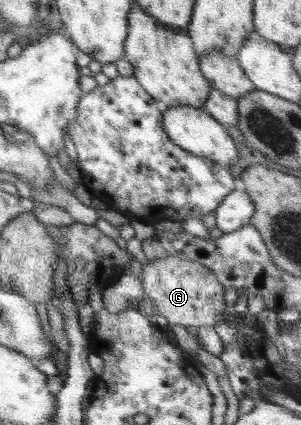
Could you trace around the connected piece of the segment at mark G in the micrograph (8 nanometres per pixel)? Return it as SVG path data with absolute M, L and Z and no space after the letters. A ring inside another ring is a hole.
M167 255L158 261L150 261L142 268L140 281L145 296L155 302L155 313L164 316L170 324L181 324L190 330L199 326L214 327L223 319L225 288L216 275L183 255Z

